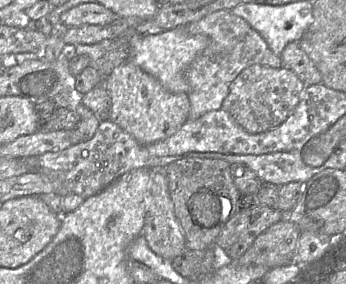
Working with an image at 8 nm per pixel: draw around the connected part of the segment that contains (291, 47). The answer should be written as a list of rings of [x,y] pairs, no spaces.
[[[298,42],[288,43],[280,57],[283,67],[293,71],[305,85],[322,83],[321,73]]]

